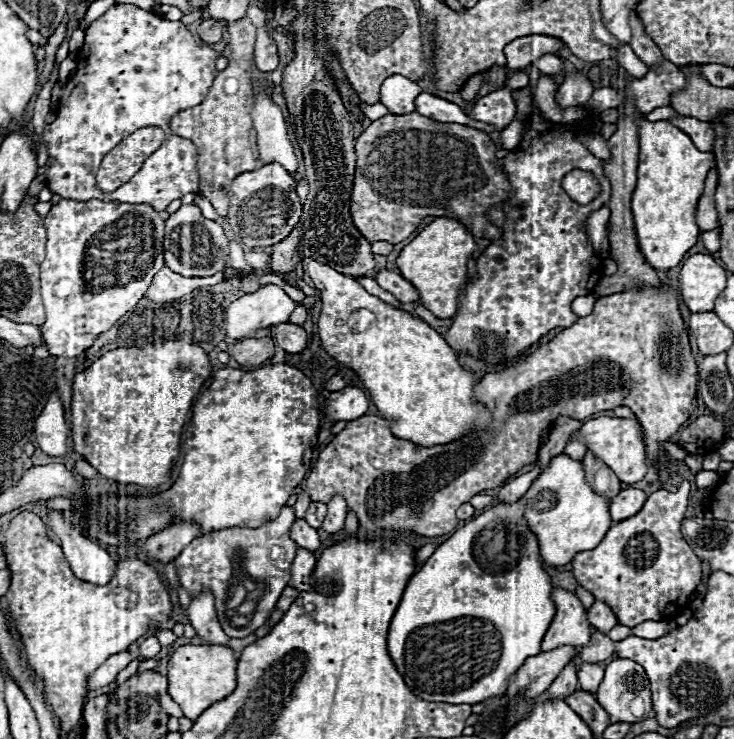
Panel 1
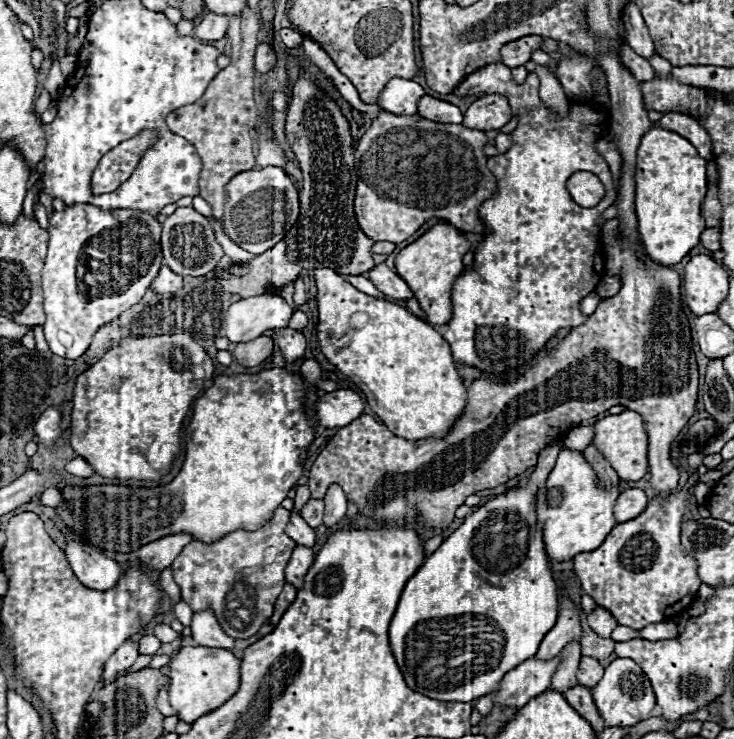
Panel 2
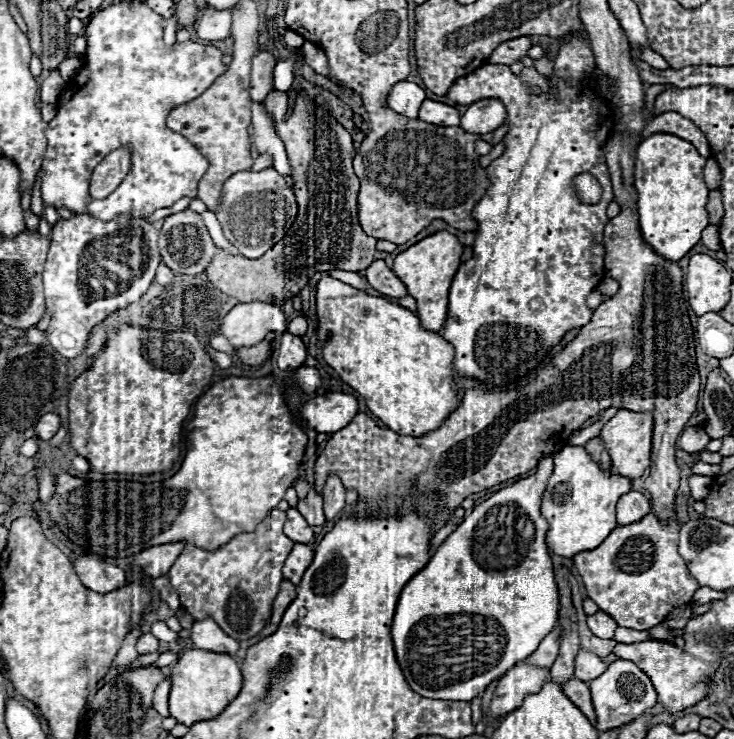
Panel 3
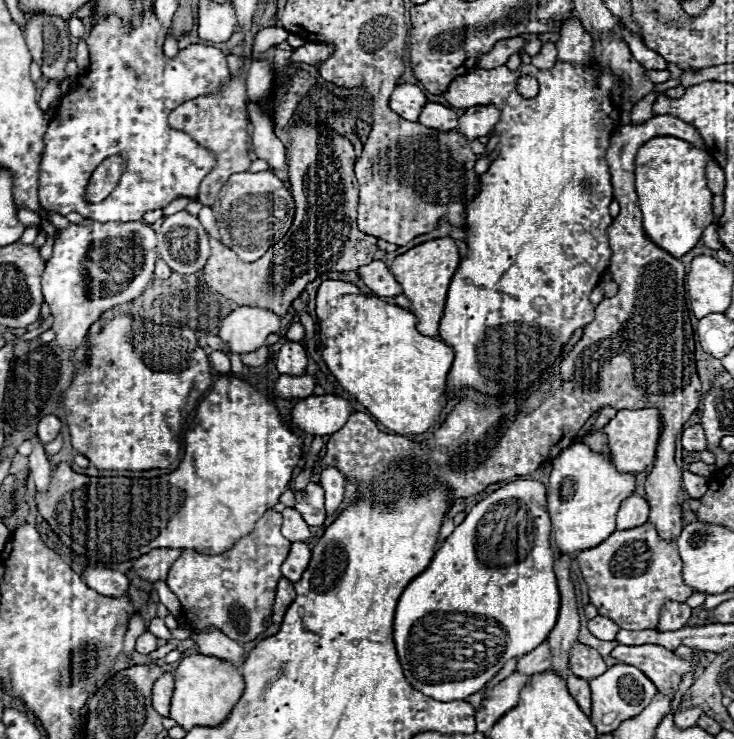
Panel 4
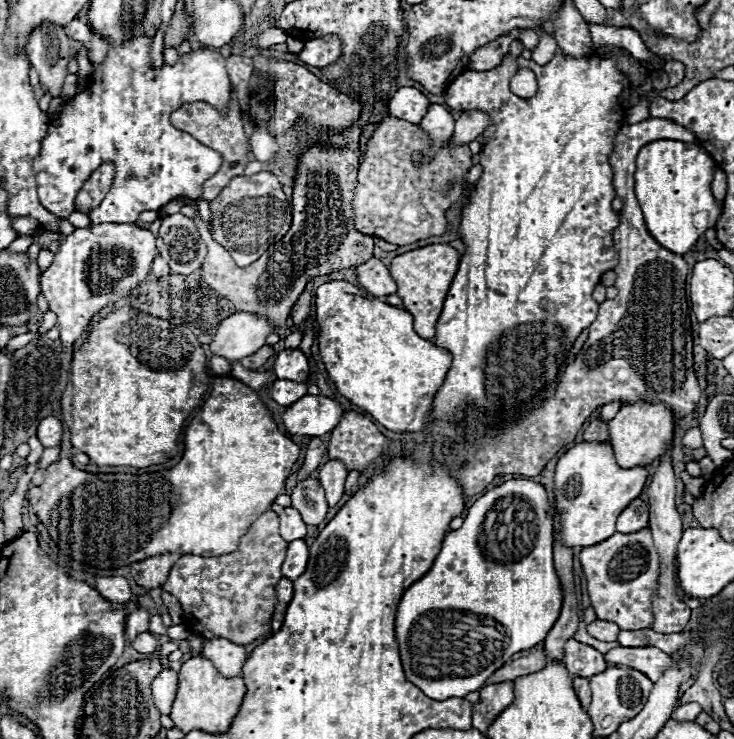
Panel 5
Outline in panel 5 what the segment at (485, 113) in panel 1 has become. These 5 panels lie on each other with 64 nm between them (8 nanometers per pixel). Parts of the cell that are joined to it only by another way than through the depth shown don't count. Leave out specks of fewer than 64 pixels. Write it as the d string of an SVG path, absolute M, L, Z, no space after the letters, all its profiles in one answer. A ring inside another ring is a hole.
M478 110L462 112L462 116L456 120L450 144L460 146L460 144L472 142L476 136L480 136L484 132L484 128L488 126L488 118L490 118L488 114L478 112Z

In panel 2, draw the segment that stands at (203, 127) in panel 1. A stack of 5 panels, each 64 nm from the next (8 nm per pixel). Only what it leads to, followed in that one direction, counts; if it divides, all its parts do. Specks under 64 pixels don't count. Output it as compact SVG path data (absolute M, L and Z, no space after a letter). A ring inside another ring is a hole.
M246 6L240 16L230 18L228 40L232 46L230 64L210 82L204 96L180 110L168 114L166 124L174 134L184 136L194 144L202 158L202 174L200 174L200 196L212 206L212 214L222 218L226 192L224 186L232 176L244 170L252 170L256 166L252 154L250 128L256 124L258 106L254 100L254 52L258 46L260 34L260 14Z

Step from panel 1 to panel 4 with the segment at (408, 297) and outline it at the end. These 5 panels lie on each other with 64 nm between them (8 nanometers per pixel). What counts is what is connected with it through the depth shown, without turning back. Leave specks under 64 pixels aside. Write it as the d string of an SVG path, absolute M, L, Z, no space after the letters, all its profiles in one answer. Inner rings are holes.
M372 260L368 266L362 266L358 270L358 276L378 298L392 298L402 294L400 284L396 282L396 278L390 274L382 260Z

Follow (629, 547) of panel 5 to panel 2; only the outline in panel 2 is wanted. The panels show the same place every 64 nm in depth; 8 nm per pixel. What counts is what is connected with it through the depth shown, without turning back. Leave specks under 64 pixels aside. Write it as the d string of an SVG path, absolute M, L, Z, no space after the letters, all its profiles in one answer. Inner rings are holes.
M694 453L687 457L692 475L678 494L672 494L666 498L652 498L648 508L638 518L616 524L600 548L596 548L594 552L584 552L574 556L574 572L580 578L582 590L588 596L592 596L598 606L608 610L618 620L620 626L632 626L634 630L642 630L648 624L664 622L674 612L680 612L686 606L690 606L694 600L694 594L702 584L696 572L696 560L682 550L680 524L682 524L684 502L687 501L689 490L699 479L697 469L702 465L703 456L703 453Z

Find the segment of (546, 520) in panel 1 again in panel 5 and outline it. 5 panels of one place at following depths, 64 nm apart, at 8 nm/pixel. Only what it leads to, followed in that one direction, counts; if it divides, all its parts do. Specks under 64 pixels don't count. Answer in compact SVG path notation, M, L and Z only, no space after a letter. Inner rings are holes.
M580 442L570 448L556 466L554 476L554 500L562 510L562 540L568 548L594 546L608 540L616 530L616 518L620 512L640 496L648 482L648 466L620 468L614 458L610 442Z

